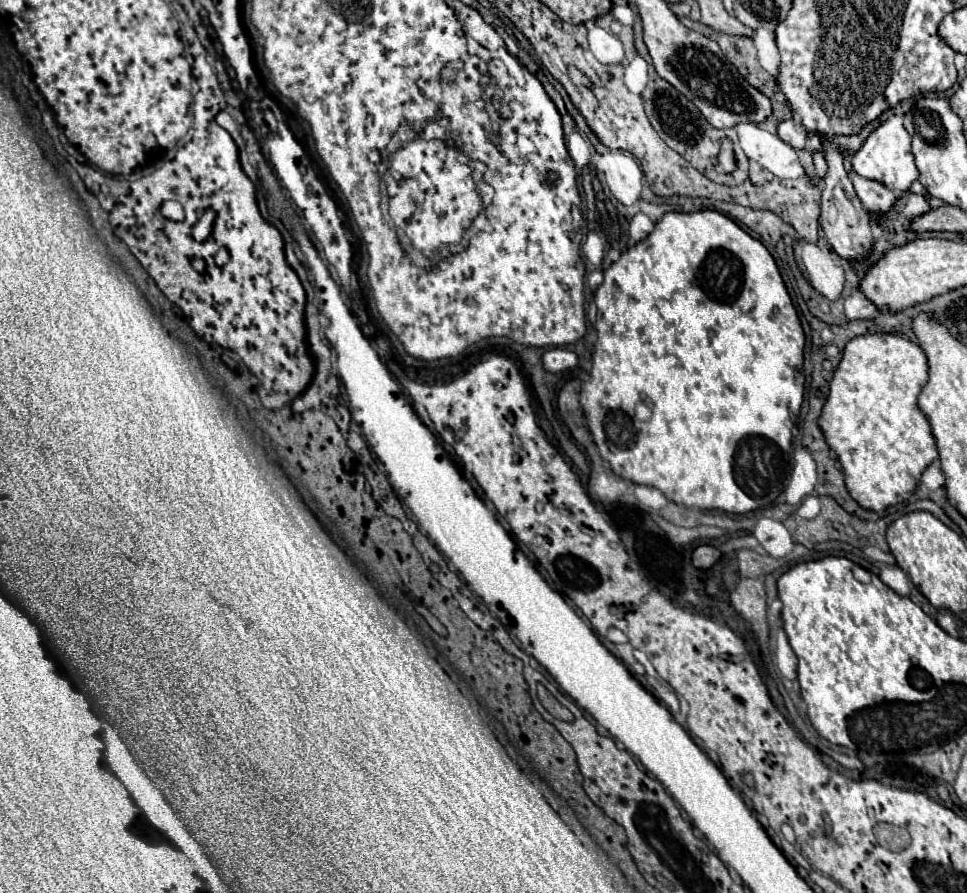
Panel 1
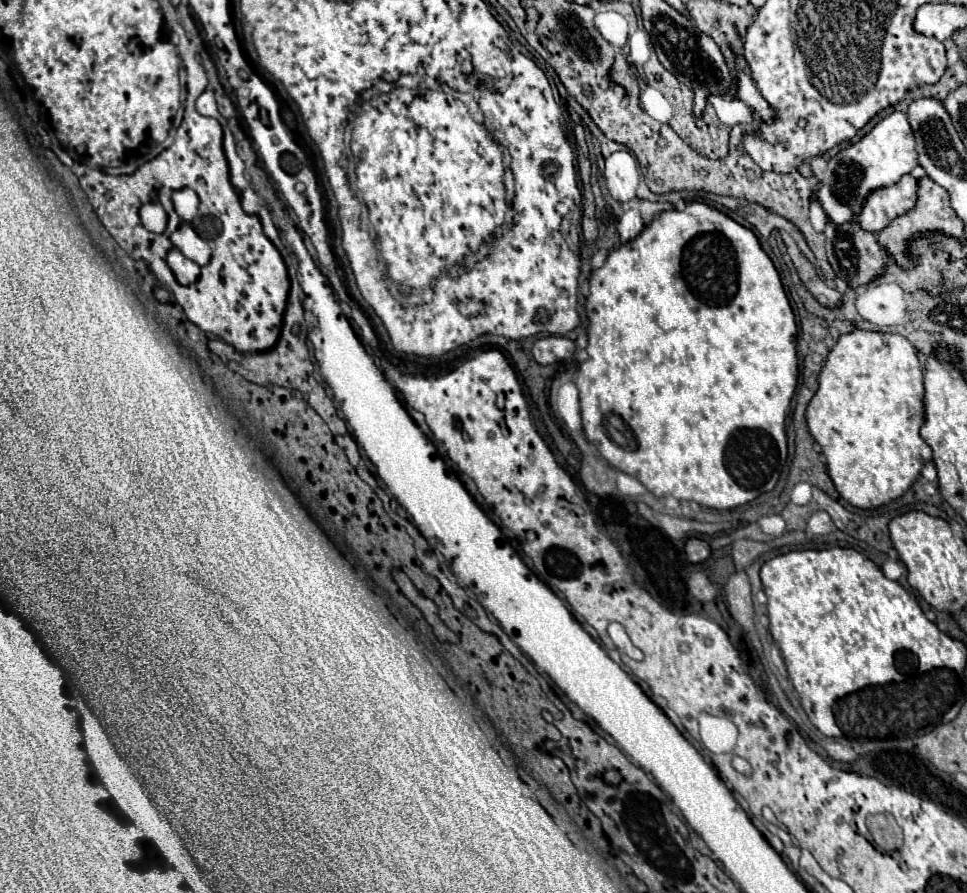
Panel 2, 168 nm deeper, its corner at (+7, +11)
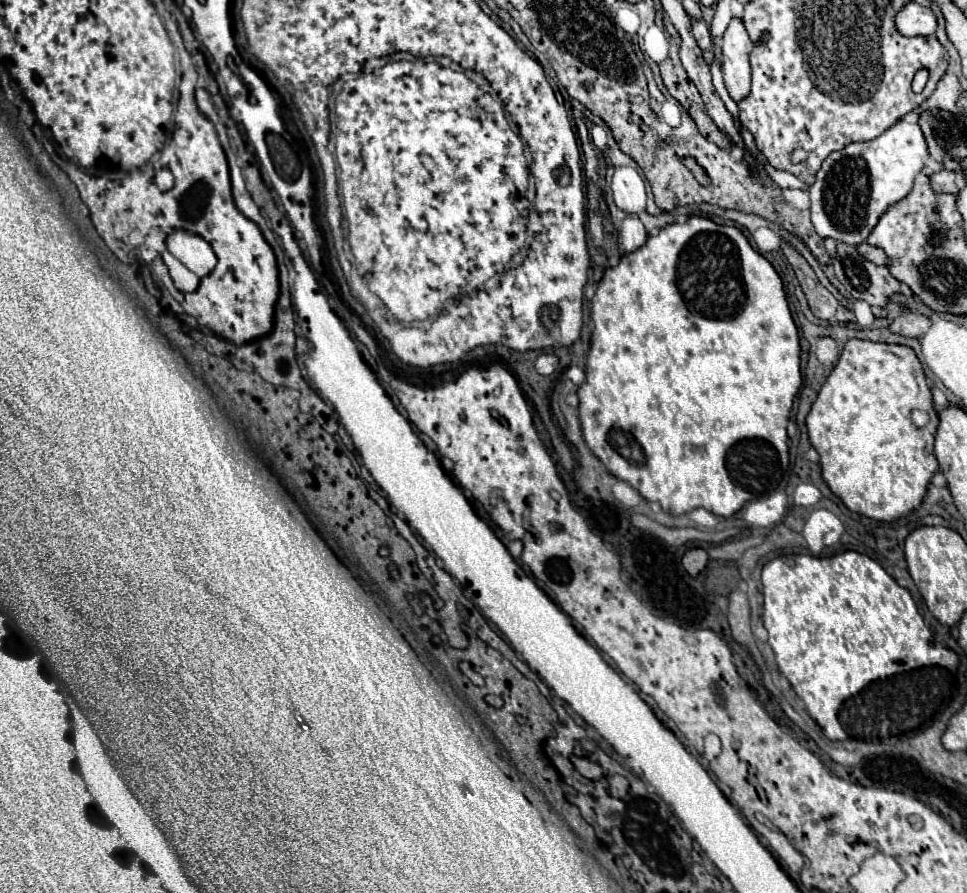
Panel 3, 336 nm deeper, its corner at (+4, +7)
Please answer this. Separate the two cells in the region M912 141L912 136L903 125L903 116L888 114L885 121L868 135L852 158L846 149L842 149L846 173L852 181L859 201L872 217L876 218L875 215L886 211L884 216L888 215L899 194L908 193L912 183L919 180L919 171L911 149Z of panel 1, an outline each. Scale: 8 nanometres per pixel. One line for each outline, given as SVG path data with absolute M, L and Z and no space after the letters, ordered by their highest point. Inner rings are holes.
M888 114L885 121L868 135L862 147L854 153L851 158L852 169L861 177L883 183L892 191L908 193L912 183L919 180L919 171L911 149L912 141L912 136L903 125L903 116Z
M842 149L841 154L843 155L843 164L845 165L846 173L850 181L852 181L859 201L862 202L862 206L864 206L867 213L874 218L876 218L875 215L886 213L886 211L887 214L884 216L888 215L891 208L895 205L900 192L888 189L888 187L885 187L879 181L861 177L852 169L850 153L846 149Z

